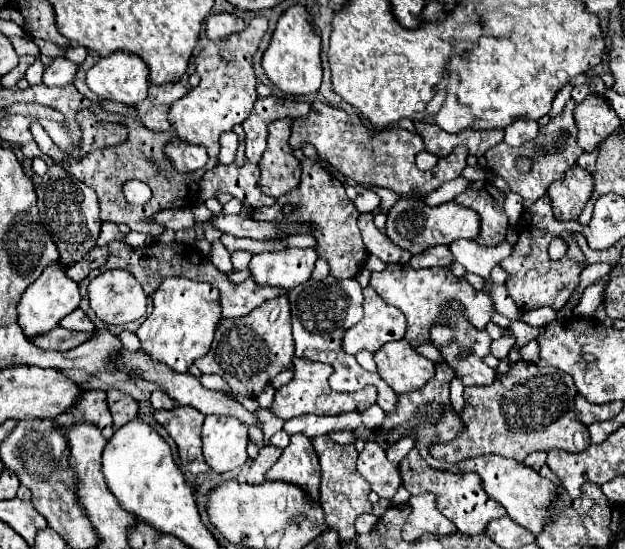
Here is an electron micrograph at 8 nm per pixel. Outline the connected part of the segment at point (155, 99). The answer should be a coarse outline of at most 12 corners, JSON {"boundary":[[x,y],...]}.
{"boundary":[[178,83],[150,85],[134,105],[138,121],[150,131],[172,133],[166,119],[174,101],[186,95]]}

